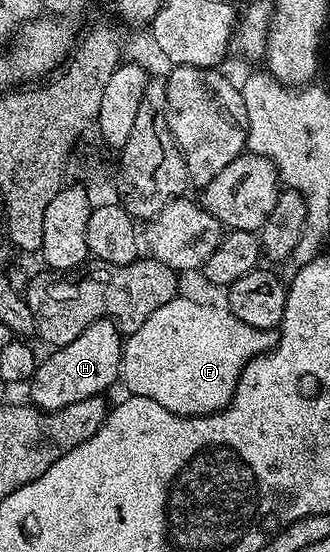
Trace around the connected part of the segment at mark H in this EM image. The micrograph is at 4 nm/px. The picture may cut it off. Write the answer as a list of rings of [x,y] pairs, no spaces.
[[[100,318],[78,340],[70,340],[70,344],[61,346],[51,351],[48,359],[41,361],[36,367],[30,385],[27,387],[31,405],[41,412],[55,412],[74,404],[78,400],[86,400],[103,395],[103,390],[108,390],[112,385],[117,385],[120,378],[120,361],[124,355],[124,338],[119,326],[110,318]]]

